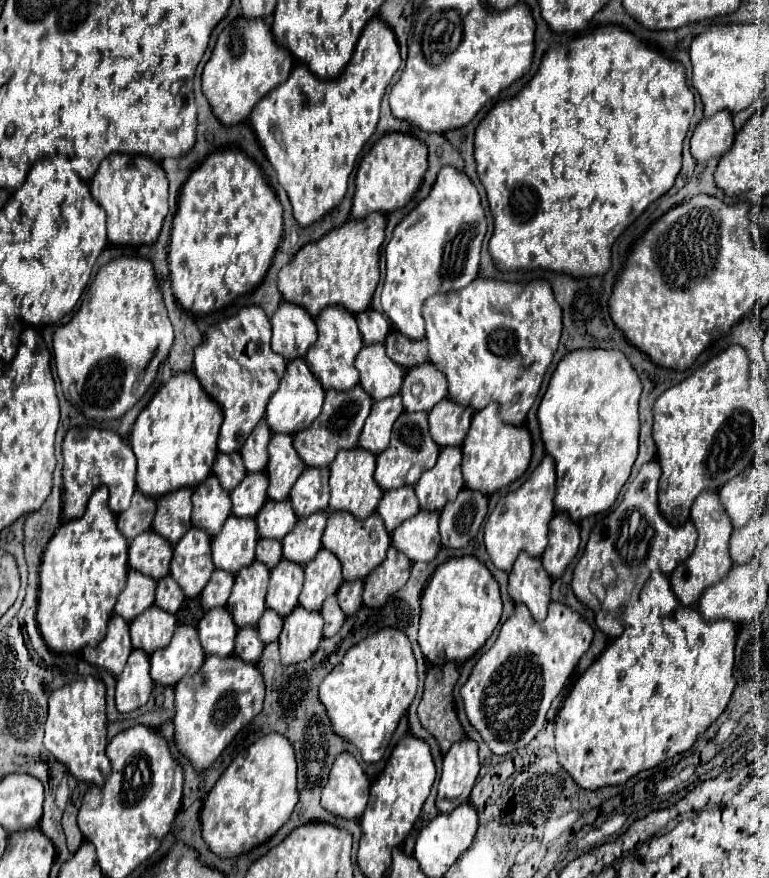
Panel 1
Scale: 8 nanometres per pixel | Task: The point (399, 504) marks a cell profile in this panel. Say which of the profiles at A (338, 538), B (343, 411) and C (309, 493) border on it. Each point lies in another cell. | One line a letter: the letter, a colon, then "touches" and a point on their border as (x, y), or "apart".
A: touches (383, 522)
B: apart
C: apart

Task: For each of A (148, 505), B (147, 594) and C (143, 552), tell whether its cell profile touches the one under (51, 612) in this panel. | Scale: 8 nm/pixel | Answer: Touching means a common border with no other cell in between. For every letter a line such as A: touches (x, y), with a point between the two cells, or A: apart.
A: touches (116, 523)
B: touches (120, 591)
C: touches (127, 556)

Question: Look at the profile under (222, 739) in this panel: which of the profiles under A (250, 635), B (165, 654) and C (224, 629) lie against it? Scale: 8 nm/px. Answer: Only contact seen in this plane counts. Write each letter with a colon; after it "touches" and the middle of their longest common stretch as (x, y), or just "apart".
A: touches (243, 660)
B: touches (192, 673)
C: touches (219, 656)

